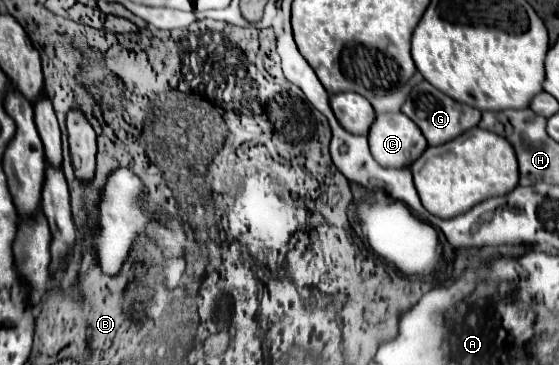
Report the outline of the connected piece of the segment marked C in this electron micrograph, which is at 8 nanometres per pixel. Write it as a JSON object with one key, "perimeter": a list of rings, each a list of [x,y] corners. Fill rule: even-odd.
{"perimeter":[[[380,113],[370,127],[372,157],[384,167],[410,165],[426,147],[424,135],[404,113]]]}

